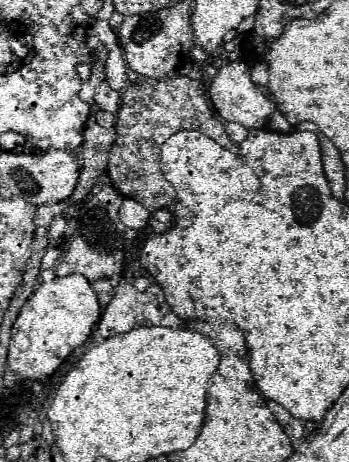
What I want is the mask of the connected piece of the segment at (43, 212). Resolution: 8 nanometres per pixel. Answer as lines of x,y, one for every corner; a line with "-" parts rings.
40,205
38,207
38,211
36,211
36,219
34,219
34,223
38,225
38,227
48,227
52,221
54,221
54,213
52,213
52,209
48,207
48,205

